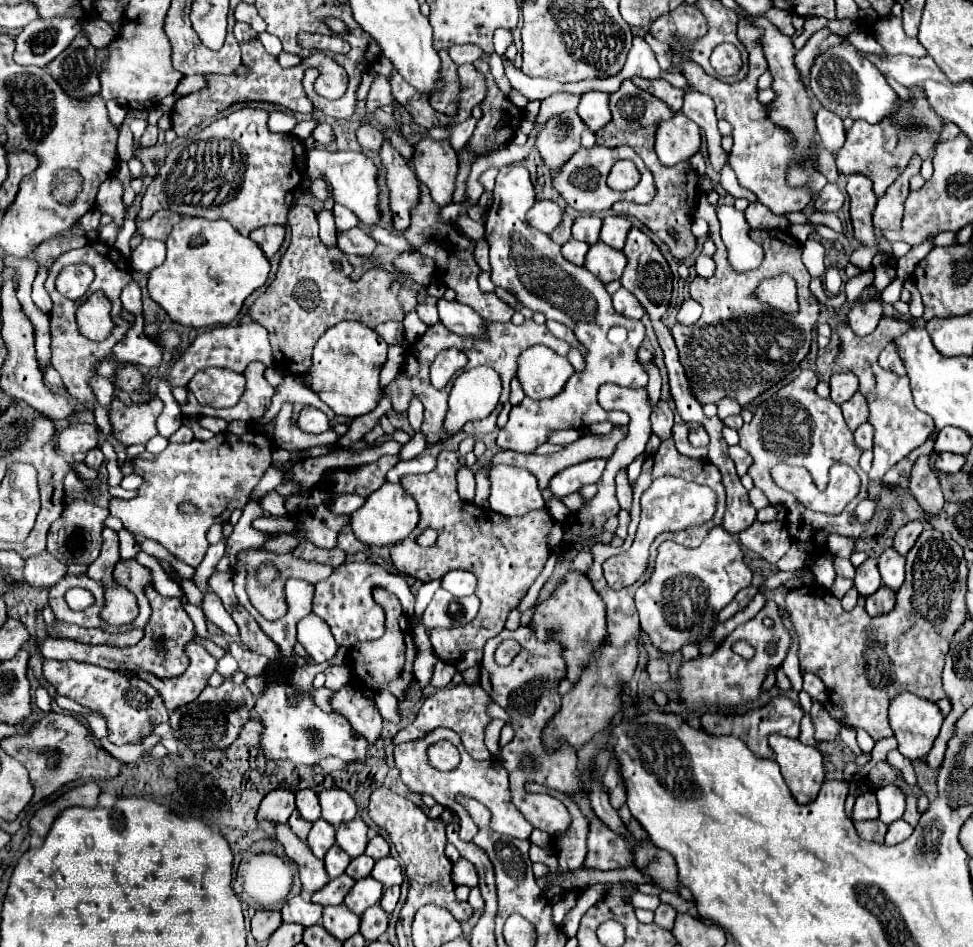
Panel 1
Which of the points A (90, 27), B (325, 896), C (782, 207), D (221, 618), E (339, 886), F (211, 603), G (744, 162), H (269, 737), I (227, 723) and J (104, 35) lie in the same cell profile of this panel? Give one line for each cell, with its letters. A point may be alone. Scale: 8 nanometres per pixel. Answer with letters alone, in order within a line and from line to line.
A J
B E
C G
D F
H
I

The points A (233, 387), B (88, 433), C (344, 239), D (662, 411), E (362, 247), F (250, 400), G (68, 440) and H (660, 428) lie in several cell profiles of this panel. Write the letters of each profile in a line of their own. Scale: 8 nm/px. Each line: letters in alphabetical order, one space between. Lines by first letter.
A
B G
C E
D H
F

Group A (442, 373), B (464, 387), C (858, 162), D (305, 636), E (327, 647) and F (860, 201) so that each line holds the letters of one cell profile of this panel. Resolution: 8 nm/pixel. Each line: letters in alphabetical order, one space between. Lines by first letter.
A
B
C
D E
F

